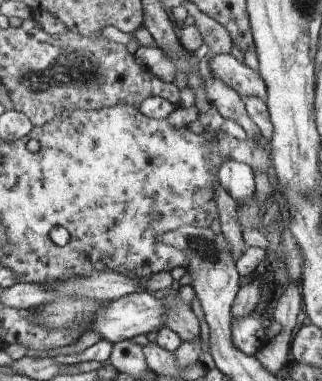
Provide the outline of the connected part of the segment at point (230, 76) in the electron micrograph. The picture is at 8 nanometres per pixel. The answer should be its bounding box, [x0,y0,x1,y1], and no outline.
[208,53,267,100]

